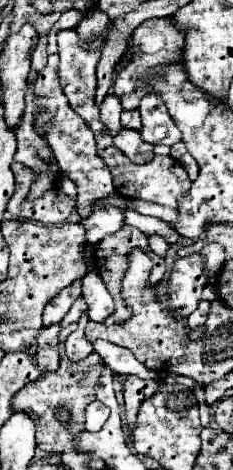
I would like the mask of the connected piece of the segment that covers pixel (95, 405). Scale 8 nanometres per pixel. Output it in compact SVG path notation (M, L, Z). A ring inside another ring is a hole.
M93 401L87 409L85 409L85 429L87 431L99 431L103 427L103 423L109 417L109 409L105 409L105 405L101 405L99 401Z

